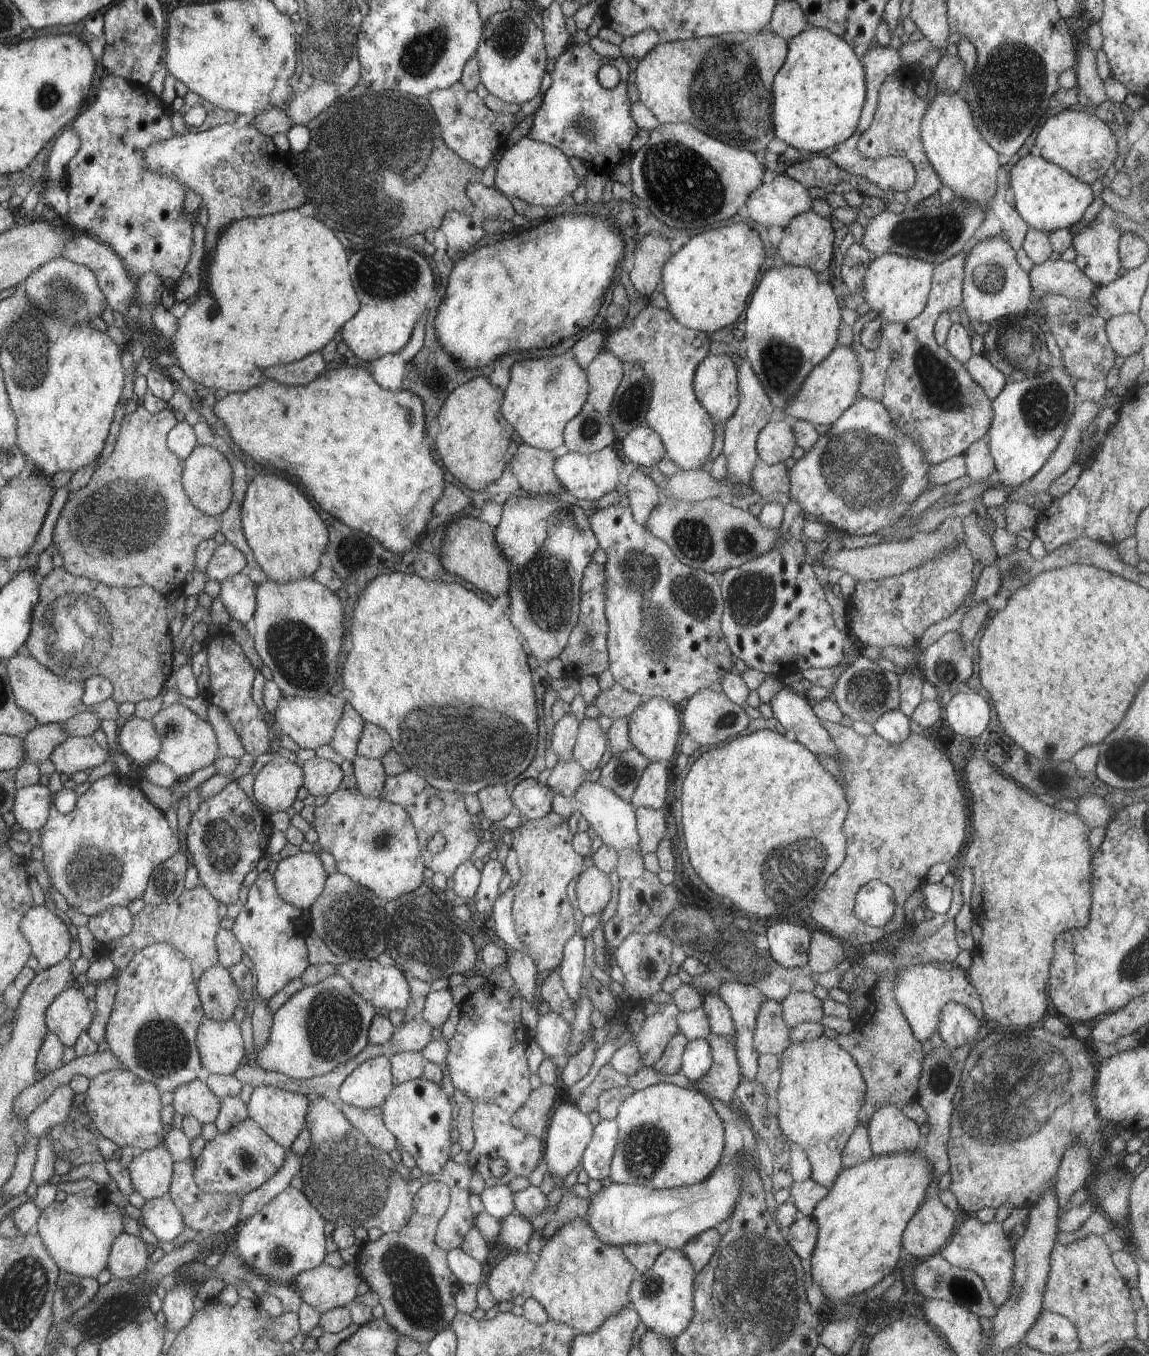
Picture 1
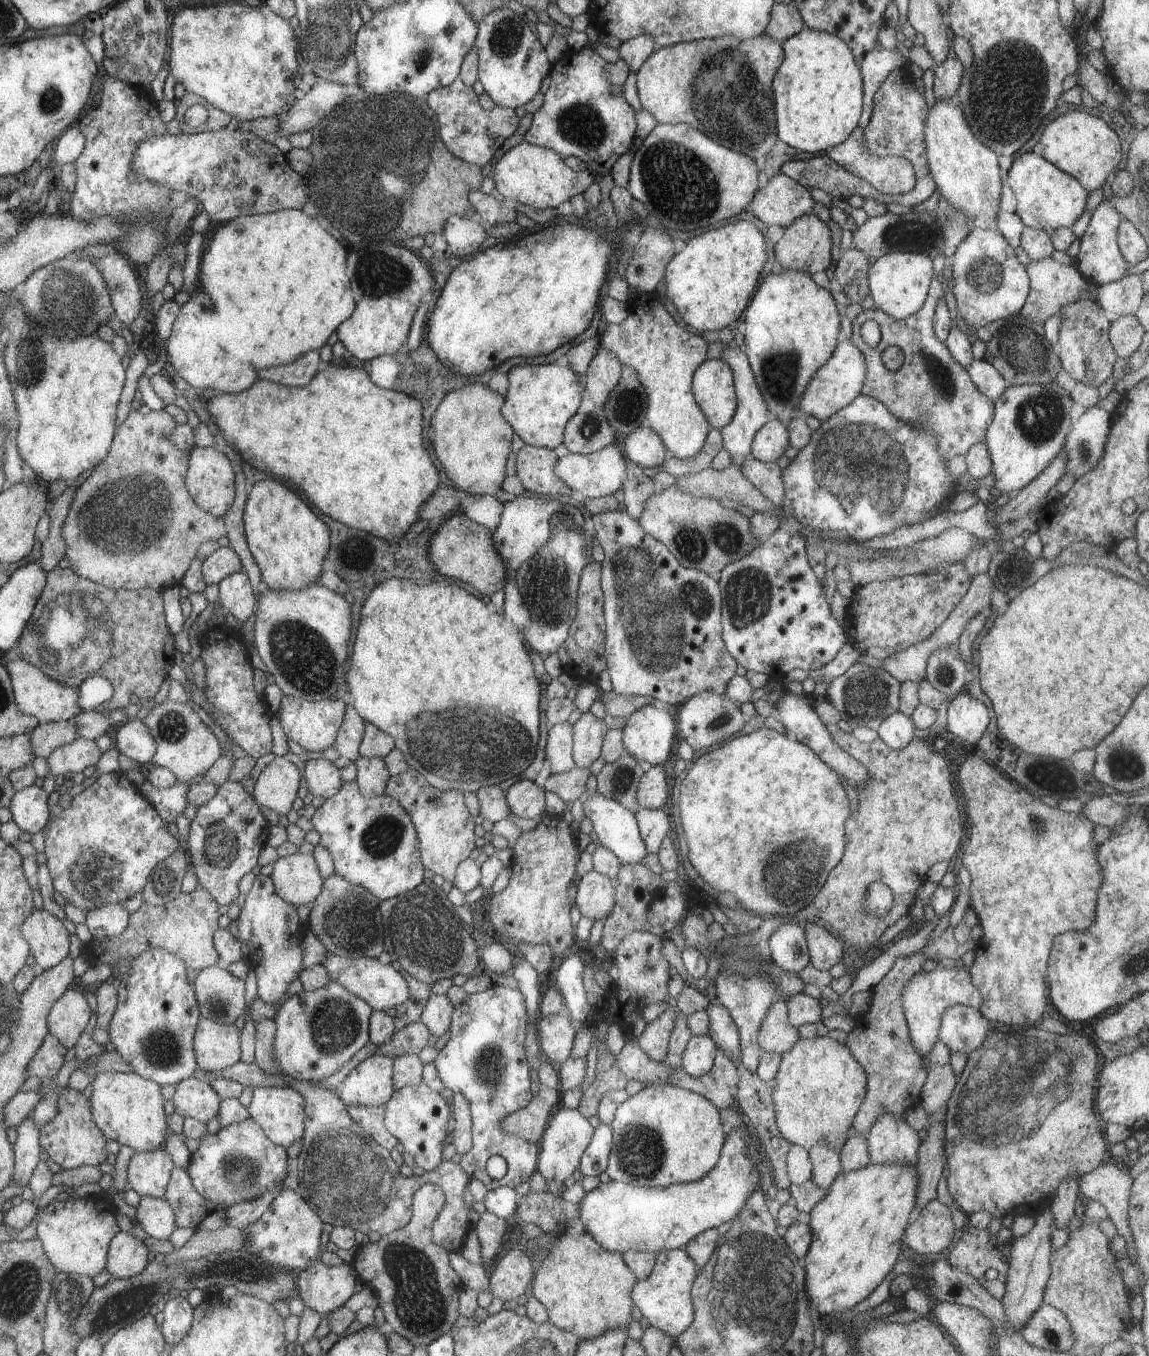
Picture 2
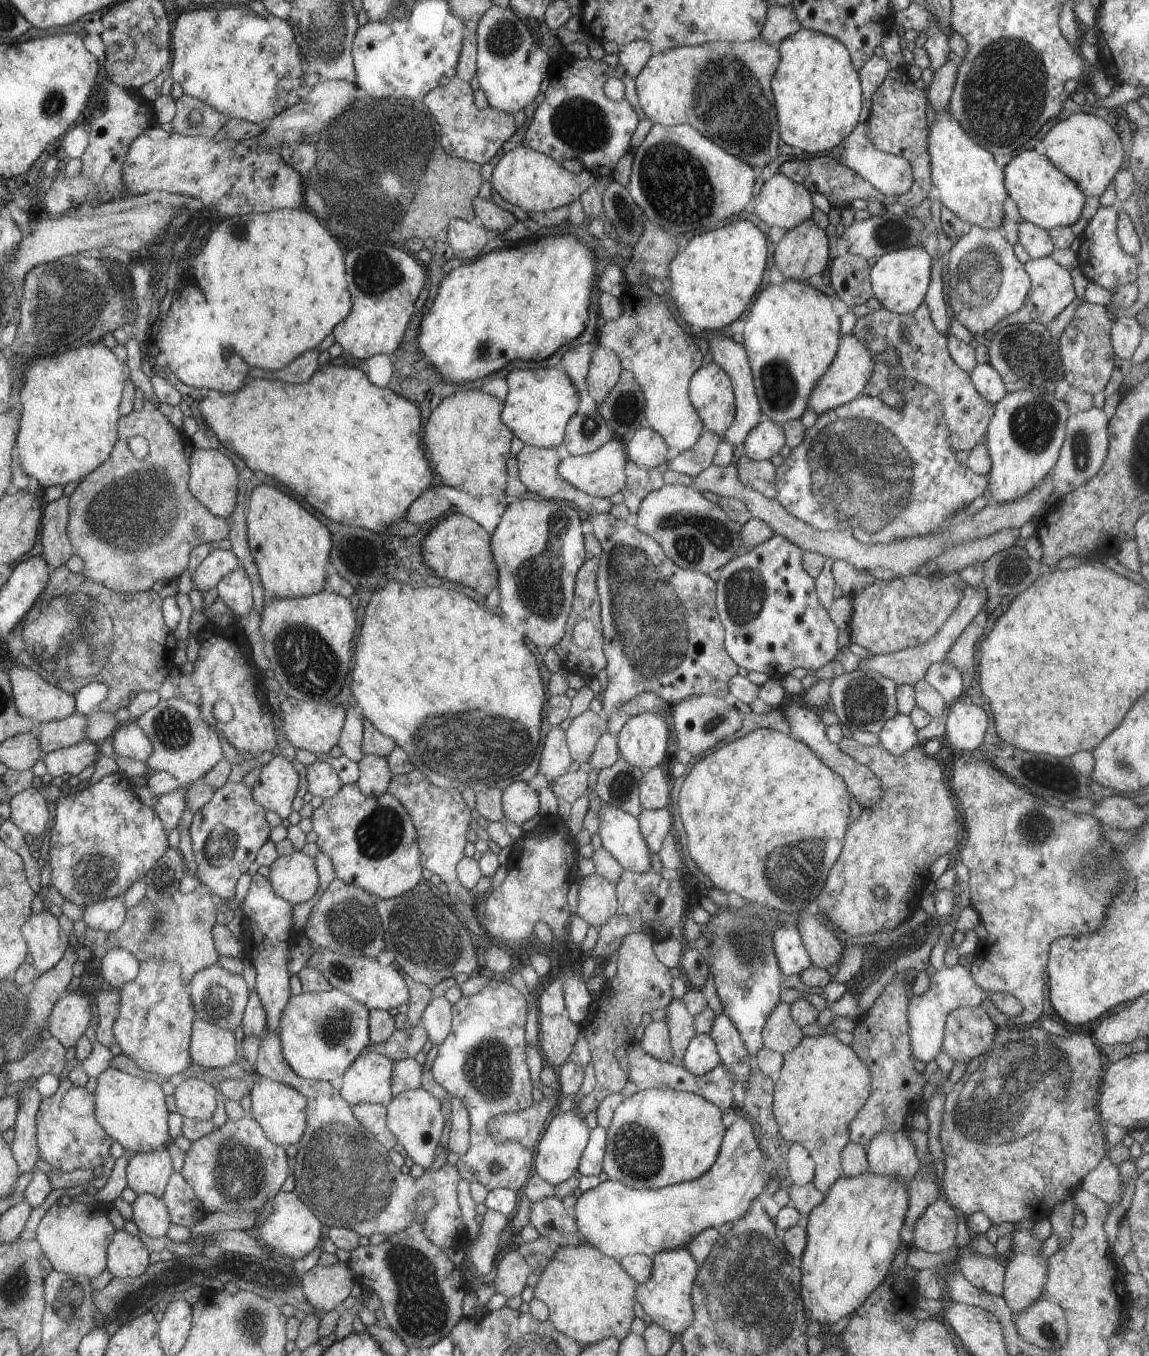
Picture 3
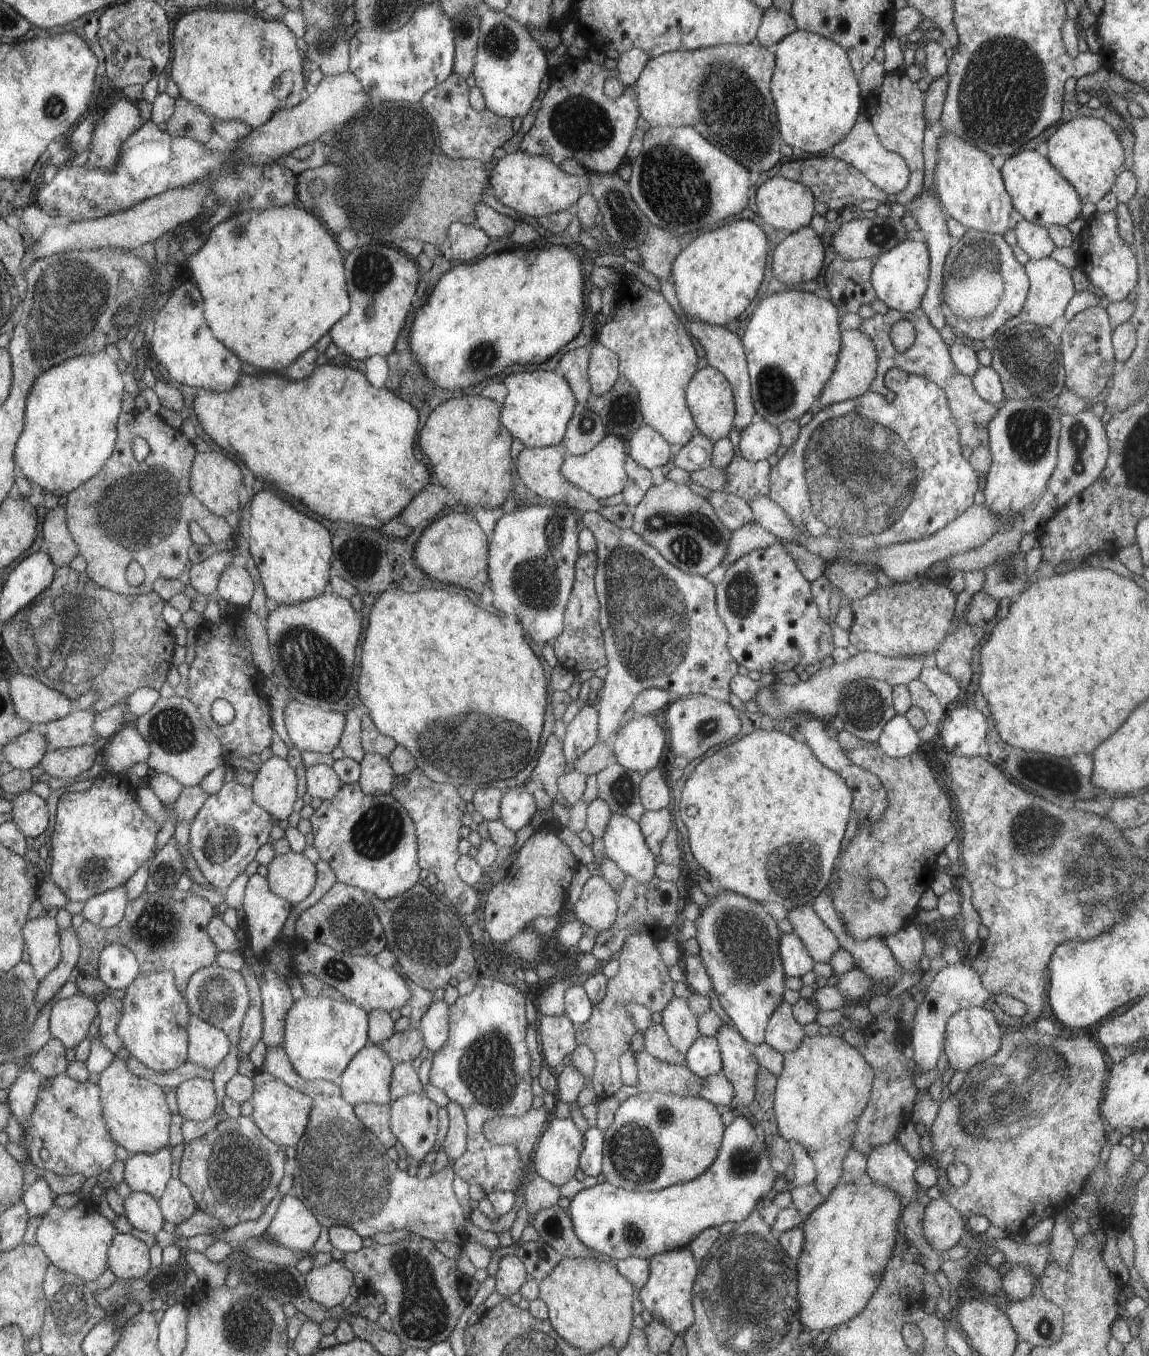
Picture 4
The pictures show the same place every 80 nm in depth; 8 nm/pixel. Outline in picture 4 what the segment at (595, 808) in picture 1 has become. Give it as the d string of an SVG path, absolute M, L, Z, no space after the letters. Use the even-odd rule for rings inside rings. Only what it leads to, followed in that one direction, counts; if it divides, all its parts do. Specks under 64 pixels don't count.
M612 814L601 839L605 857L618 864L626 875L650 882L655 877L656 858L648 849L639 822L628 816Z

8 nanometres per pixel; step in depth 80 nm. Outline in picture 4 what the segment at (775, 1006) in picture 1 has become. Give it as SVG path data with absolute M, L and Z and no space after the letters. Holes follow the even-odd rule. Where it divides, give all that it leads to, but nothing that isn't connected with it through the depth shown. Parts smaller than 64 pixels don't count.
M785 1001L772 1014L765 1031L765 1043L782 1054L798 1050L805 1032L793 1016L792 1006Z

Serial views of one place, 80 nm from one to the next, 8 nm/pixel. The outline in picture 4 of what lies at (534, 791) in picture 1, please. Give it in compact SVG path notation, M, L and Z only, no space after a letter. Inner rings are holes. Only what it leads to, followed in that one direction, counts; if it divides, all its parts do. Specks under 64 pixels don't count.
M514 786L505 791L500 804L499 820L512 832L516 833L531 824L537 810L533 794L524 792L524 788Z

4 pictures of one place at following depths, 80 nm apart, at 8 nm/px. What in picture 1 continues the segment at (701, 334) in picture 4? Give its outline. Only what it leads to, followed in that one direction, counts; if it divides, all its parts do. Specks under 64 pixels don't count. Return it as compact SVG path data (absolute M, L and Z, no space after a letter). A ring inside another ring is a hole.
M737 354L732 355L737 368L737 385L739 403L734 411L734 414L725 422L723 432L722 450L727 460L727 474L731 481L742 485L743 487L751 487L751 474L753 468L760 462L756 450L758 433L770 421L776 419L779 414L773 405L773 402L768 398L764 387L753 371L750 361L742 358Z

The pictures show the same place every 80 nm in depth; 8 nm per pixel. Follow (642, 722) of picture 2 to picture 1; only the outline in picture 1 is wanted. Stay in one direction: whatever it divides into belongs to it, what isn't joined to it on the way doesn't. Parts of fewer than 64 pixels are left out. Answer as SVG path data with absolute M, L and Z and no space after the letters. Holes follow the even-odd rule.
M652 697L645 701L628 716L629 721L629 741L632 749L636 749L649 761L672 761L672 756L676 752L676 742L682 724L680 707L671 703L668 699Z

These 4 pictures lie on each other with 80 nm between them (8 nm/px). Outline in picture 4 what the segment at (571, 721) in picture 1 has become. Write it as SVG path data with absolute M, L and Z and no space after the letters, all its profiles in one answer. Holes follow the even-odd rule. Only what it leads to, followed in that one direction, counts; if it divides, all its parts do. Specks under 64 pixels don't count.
M553 733L550 734L531 778L540 780L542 789L554 800L557 796L558 780L565 774L567 763L562 741Z

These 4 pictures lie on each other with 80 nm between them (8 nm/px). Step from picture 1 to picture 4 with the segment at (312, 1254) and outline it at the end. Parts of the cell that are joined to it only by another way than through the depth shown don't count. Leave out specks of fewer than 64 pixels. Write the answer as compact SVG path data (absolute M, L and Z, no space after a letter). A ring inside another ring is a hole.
M288 1194L282 1198L274 1219L266 1230L266 1237L273 1243L294 1252L312 1252L320 1236L320 1223L303 1201Z

